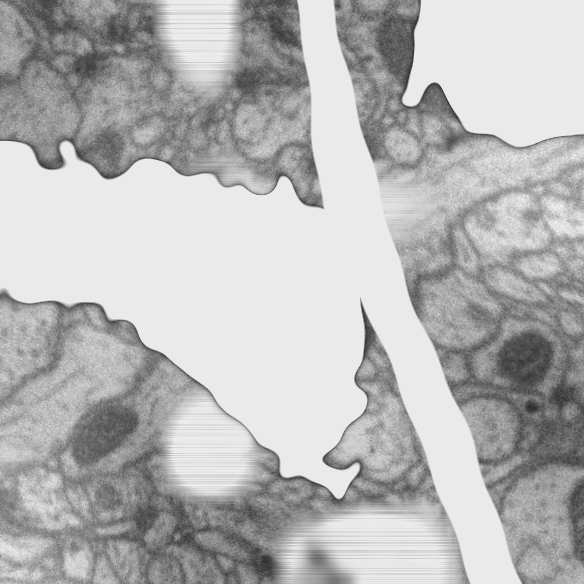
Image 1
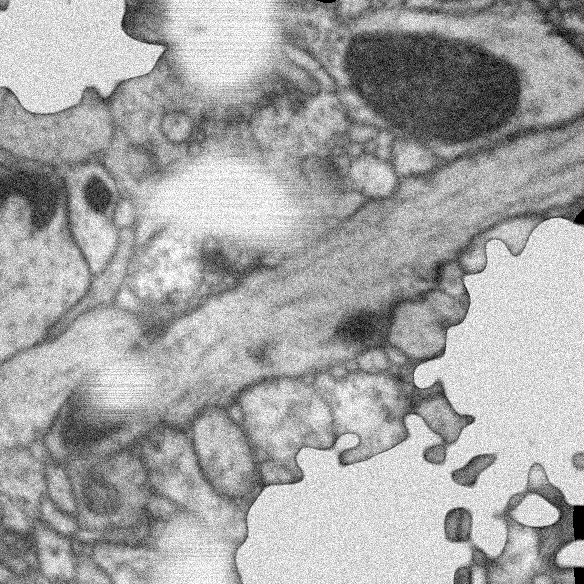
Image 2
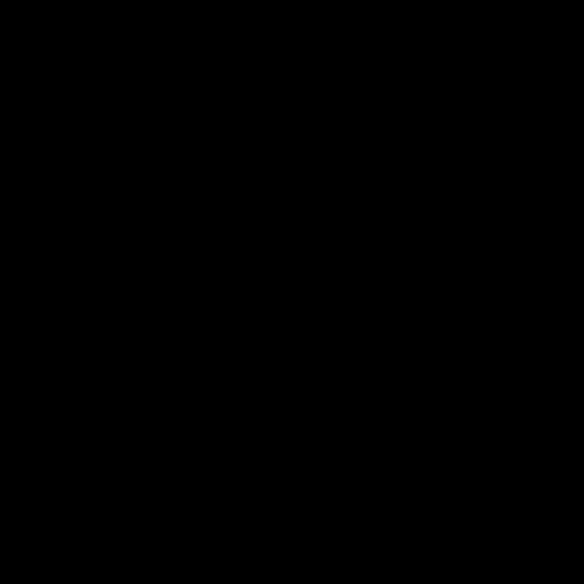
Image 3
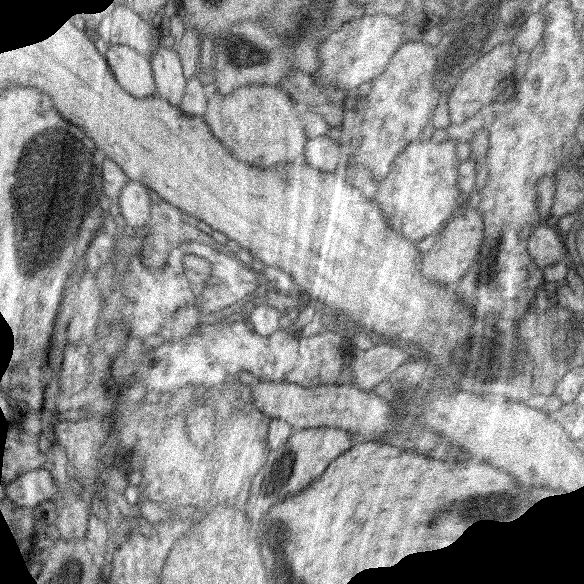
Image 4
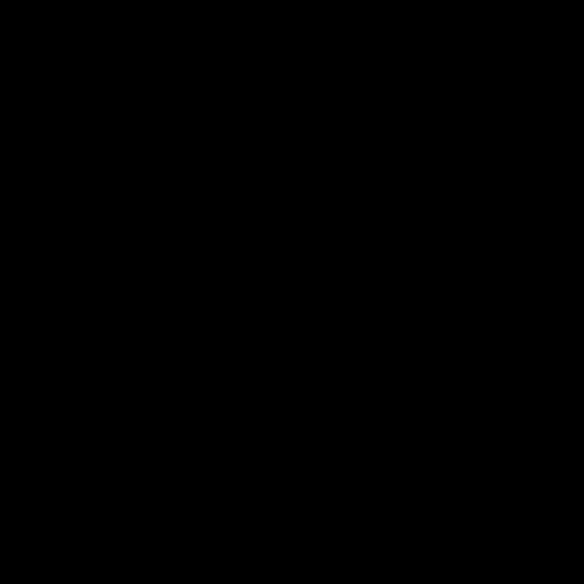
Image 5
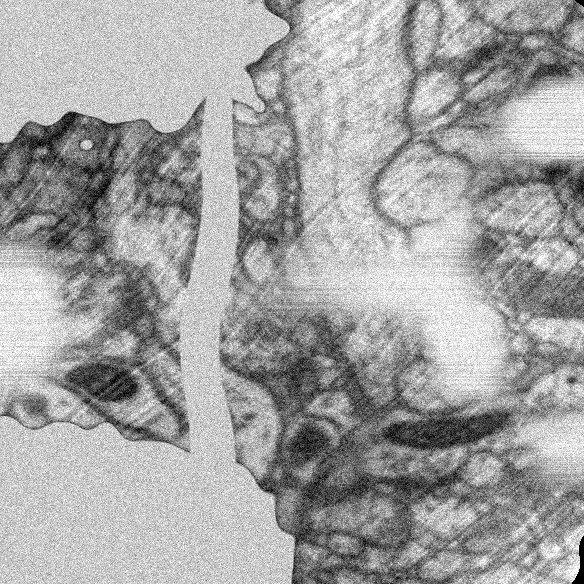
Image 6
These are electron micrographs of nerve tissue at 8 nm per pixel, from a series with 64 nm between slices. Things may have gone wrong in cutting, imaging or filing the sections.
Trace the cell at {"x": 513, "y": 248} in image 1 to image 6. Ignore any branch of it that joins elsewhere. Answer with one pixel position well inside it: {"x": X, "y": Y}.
{"x": 424, "y": 34}

